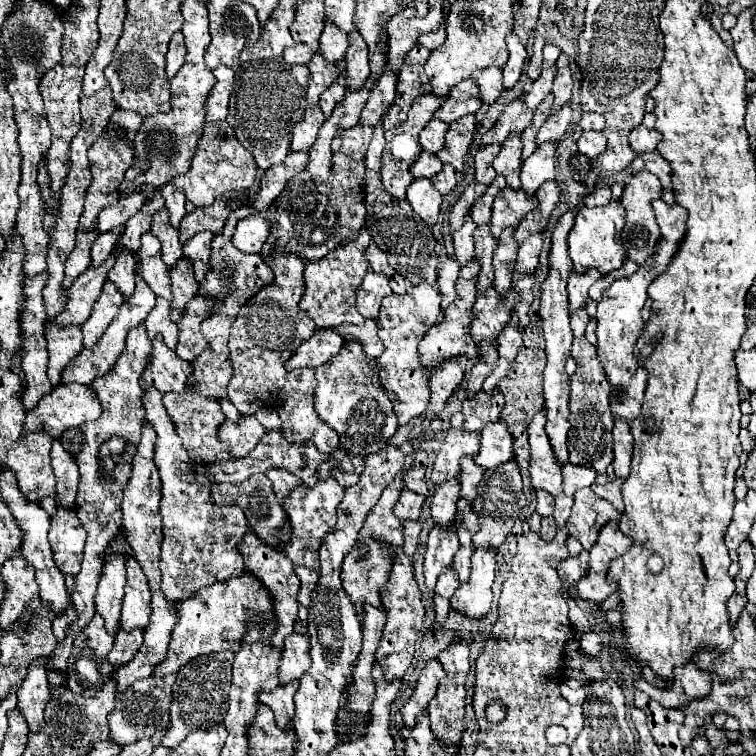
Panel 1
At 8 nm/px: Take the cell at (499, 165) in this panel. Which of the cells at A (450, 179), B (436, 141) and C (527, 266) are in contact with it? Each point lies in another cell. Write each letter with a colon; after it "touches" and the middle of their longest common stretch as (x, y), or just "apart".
A: apart
B: apart
C: apart

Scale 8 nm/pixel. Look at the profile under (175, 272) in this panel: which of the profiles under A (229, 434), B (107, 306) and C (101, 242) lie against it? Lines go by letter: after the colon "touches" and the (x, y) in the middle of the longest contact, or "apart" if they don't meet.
A: apart
B: apart
C: apart

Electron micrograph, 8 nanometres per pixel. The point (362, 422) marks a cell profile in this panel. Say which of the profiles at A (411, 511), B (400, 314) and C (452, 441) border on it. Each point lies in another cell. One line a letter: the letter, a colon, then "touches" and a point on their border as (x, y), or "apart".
A: apart
B: touches (378, 375)
C: apart

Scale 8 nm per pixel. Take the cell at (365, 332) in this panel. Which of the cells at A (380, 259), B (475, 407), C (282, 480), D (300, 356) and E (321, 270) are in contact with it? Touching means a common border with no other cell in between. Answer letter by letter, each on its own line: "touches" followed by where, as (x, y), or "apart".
A: apart
B: apart
C: apart
D: touches (338, 333)
E: touches (349, 322)

